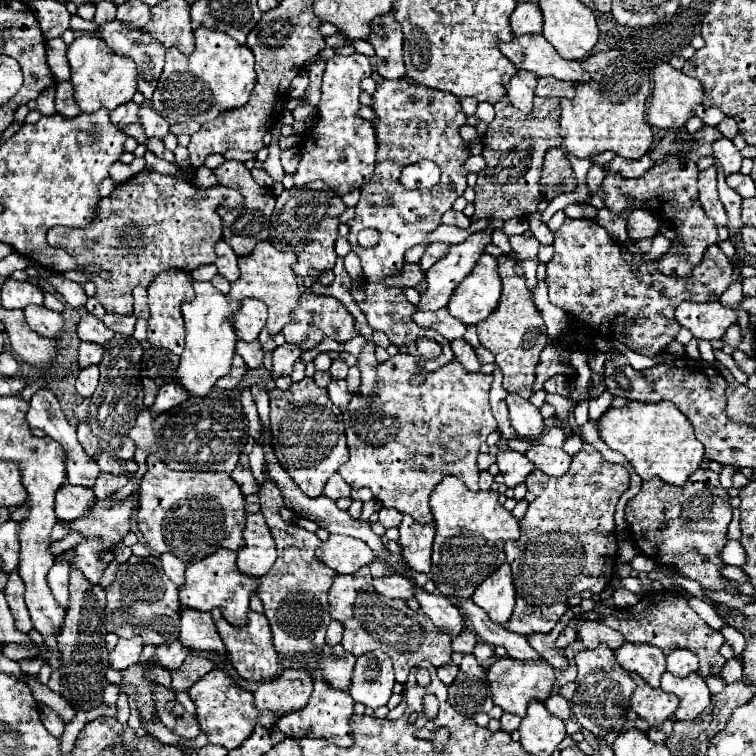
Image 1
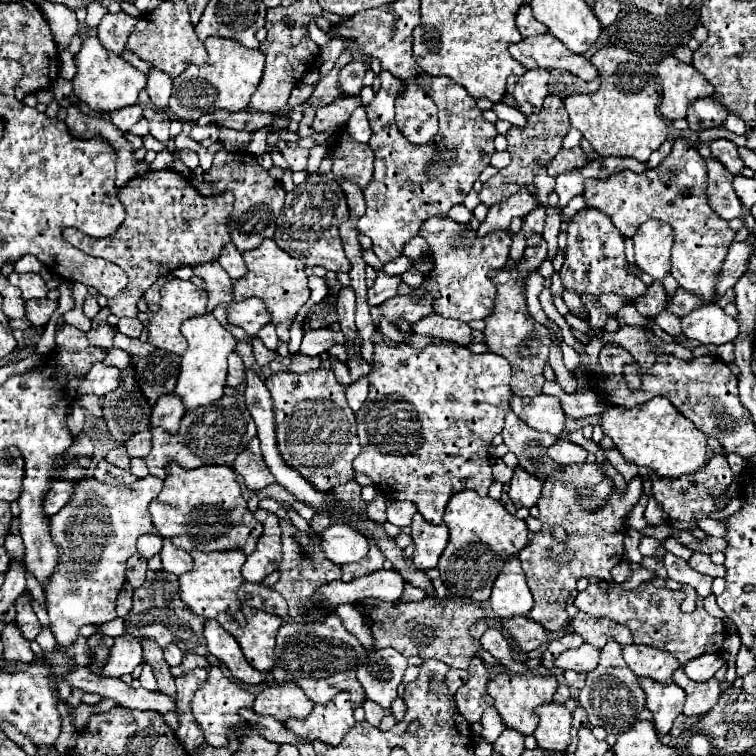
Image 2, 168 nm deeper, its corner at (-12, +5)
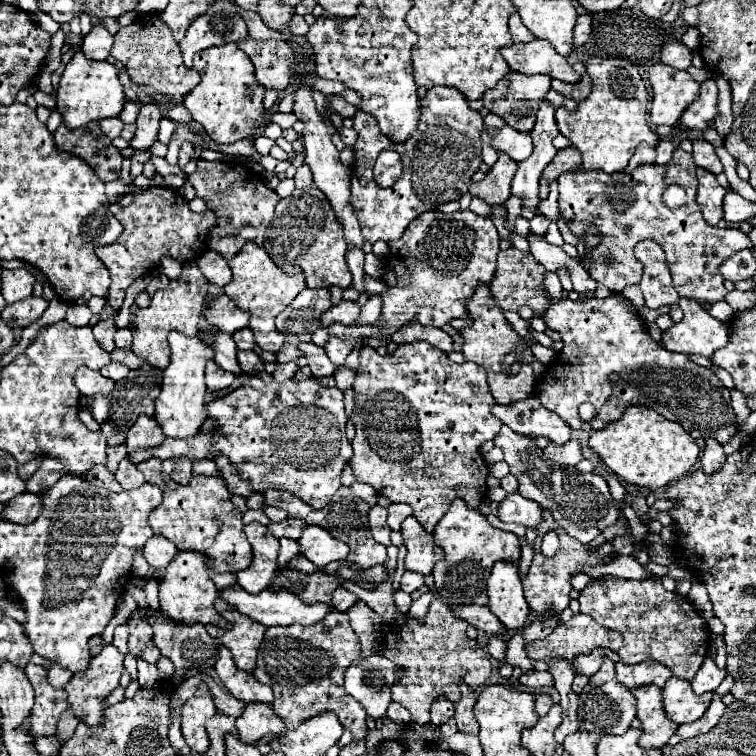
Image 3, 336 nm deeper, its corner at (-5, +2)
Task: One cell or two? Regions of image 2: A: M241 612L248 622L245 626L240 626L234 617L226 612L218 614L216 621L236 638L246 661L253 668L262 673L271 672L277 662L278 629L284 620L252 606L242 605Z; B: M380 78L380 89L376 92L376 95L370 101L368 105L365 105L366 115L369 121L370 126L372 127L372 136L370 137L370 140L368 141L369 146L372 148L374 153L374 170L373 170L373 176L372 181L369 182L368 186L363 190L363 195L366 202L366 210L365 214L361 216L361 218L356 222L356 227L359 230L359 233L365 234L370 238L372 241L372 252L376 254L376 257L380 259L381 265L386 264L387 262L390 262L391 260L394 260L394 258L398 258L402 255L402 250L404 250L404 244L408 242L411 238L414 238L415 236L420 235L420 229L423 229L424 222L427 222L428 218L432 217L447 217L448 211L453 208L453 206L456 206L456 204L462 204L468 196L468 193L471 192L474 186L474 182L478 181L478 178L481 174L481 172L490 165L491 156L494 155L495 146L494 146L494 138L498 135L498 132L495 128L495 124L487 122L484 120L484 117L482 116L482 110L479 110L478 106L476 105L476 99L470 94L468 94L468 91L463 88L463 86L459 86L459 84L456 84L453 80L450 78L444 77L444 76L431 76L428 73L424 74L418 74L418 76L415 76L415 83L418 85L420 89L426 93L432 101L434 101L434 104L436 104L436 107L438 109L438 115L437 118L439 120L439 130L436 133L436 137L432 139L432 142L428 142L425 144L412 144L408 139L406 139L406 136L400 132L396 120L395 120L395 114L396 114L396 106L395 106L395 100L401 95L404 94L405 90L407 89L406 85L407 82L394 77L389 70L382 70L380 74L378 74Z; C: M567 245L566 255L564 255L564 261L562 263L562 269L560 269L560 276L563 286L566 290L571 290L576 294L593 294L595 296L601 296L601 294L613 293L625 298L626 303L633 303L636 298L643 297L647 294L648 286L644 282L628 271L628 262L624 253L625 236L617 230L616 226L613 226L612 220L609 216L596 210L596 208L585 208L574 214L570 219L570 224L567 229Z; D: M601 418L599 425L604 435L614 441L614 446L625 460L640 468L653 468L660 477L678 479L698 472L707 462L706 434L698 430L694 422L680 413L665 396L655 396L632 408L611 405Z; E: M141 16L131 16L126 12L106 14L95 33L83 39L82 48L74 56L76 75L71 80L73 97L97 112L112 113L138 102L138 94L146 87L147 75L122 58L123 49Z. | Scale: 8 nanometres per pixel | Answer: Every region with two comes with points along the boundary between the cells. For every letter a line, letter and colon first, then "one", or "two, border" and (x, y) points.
A: one
B: one
C: one
D: one
E: two, border (95, 33), (99, 41), (106, 48), (121, 55)

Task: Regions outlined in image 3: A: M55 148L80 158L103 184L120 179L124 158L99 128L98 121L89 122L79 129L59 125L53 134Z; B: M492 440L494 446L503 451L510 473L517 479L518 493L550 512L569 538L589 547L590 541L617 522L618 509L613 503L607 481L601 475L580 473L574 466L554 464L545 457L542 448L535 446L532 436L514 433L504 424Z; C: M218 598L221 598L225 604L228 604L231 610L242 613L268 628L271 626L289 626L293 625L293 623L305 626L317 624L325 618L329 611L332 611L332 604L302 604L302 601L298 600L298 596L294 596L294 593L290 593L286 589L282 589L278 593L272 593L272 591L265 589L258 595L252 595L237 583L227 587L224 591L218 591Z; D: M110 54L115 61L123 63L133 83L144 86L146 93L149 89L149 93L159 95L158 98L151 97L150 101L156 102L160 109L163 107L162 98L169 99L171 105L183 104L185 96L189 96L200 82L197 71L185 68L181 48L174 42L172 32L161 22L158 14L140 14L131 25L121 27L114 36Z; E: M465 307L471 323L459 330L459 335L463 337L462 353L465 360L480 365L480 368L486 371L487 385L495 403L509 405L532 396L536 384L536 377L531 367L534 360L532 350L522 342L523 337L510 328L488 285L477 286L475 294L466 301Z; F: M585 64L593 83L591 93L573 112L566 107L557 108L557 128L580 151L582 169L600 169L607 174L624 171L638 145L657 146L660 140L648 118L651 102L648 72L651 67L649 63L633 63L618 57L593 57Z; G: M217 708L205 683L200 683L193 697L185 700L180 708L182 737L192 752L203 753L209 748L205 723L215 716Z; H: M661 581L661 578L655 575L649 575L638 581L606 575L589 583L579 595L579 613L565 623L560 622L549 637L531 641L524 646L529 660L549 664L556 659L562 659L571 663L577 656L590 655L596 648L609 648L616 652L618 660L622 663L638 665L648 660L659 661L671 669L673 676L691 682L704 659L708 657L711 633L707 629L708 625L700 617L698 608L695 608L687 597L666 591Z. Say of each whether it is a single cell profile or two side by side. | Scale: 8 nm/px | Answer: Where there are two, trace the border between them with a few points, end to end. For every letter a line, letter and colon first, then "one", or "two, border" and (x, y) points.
A: one
B: one
C: one
D: one
E: one
F: one
G: one
H: two, border (580, 612), (589, 614), (607, 628), (612, 628), (620, 634), (622, 644), (615, 651)

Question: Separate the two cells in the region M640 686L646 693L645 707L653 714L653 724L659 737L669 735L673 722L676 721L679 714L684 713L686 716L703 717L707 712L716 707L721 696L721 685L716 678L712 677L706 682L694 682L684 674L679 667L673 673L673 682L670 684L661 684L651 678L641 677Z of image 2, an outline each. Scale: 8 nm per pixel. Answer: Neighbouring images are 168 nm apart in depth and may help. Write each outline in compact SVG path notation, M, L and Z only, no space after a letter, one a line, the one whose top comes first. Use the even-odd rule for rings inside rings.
M679 667L673 673L673 682L686 693L683 713L686 716L703 717L716 707L721 696L721 685L712 677L706 682L694 682Z
M641 677L640 686L646 693L645 707L653 714L653 724L659 737L669 735L673 722L683 713L686 693L678 684L661 684L651 678Z

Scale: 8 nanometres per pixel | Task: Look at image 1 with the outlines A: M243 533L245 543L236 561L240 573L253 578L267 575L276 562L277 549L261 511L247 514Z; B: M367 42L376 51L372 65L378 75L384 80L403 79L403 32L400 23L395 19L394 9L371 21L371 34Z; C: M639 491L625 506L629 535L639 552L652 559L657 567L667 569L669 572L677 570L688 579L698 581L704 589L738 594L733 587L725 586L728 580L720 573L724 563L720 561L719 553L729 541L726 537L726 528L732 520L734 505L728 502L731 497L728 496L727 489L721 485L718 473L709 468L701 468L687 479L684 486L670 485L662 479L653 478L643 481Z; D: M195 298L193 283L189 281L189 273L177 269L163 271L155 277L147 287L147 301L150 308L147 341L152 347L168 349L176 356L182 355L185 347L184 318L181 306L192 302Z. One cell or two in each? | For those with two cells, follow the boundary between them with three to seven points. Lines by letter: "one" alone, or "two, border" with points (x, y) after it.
A: one
B: one
C: one
D: one

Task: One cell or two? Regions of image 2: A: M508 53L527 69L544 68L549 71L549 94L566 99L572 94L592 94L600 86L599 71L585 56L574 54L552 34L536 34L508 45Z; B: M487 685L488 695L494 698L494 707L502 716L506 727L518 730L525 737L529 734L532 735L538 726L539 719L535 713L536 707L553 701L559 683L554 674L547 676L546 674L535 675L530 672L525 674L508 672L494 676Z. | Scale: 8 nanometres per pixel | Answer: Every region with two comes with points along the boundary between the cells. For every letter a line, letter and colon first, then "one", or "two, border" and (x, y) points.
A: two, border (549, 71), (553, 68), (564, 69), (586, 81), (598, 77)
B: one

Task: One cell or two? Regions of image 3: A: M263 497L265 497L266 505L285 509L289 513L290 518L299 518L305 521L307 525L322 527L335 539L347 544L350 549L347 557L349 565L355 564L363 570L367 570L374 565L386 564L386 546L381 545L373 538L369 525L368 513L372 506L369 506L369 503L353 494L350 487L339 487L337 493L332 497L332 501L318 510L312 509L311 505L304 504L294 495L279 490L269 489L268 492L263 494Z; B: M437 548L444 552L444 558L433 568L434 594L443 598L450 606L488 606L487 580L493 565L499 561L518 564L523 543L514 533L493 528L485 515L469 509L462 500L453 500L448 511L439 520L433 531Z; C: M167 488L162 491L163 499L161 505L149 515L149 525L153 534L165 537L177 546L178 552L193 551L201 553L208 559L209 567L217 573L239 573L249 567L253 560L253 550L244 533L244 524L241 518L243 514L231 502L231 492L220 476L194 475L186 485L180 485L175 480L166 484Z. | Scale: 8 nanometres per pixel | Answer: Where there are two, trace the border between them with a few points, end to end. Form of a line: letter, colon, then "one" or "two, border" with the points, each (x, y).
A: one
B: one
C: one

